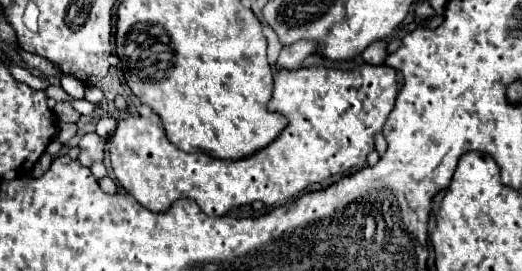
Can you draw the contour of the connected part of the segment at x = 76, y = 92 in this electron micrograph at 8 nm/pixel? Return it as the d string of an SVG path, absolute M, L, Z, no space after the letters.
M63 76L61 86L63 86L63 90L65 90L71 98L75 98L75 100L83 100L83 98L85 98L85 84L77 82L77 78L73 78L73 76Z

